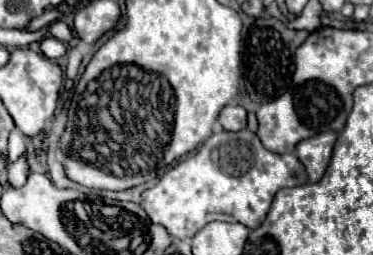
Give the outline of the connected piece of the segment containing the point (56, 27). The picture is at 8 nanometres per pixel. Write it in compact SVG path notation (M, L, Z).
M57 20L51 24L50 33L61 41L69 42L73 38L70 28L60 20Z

